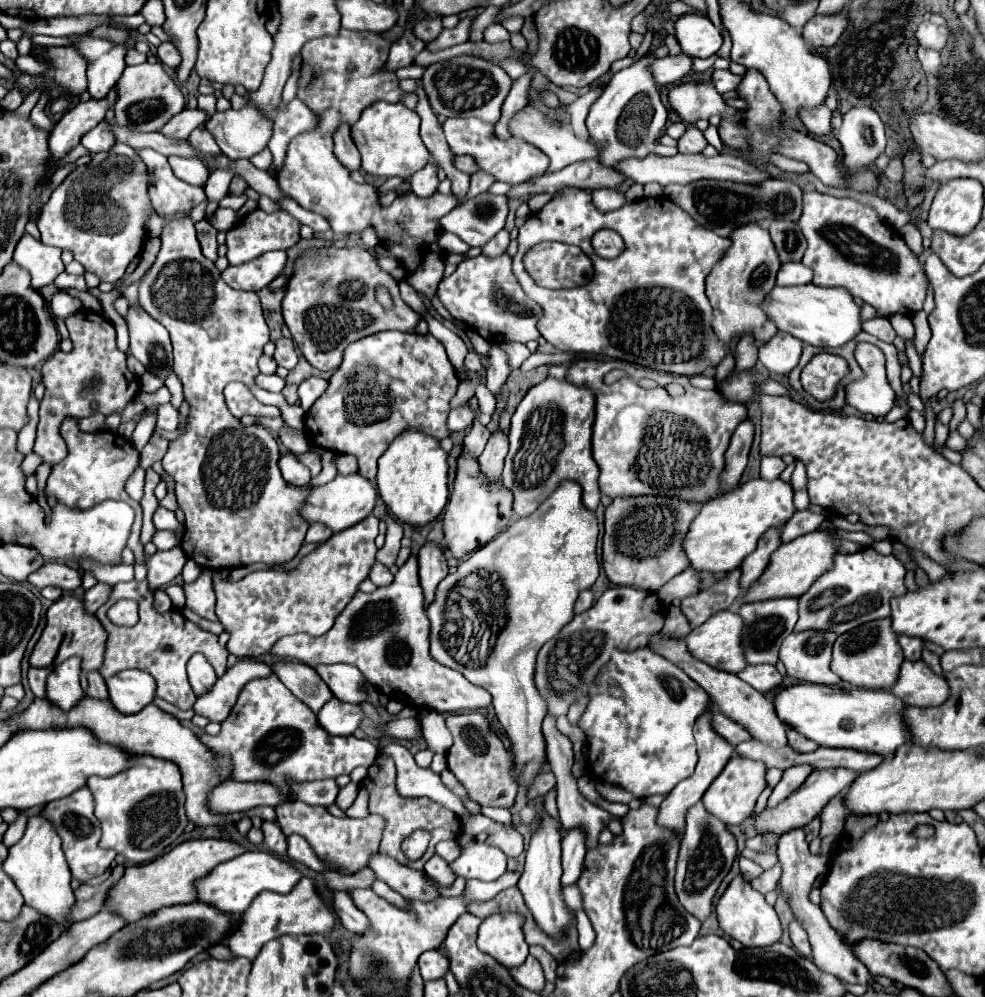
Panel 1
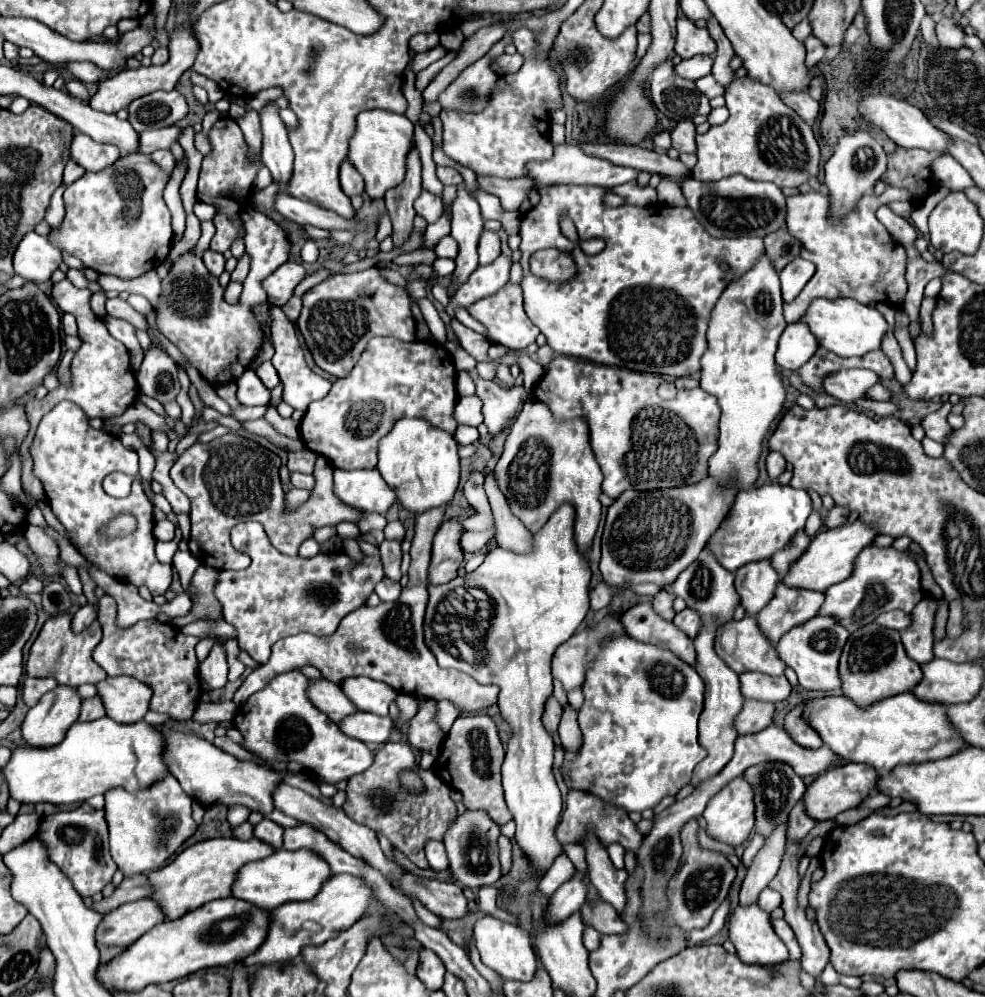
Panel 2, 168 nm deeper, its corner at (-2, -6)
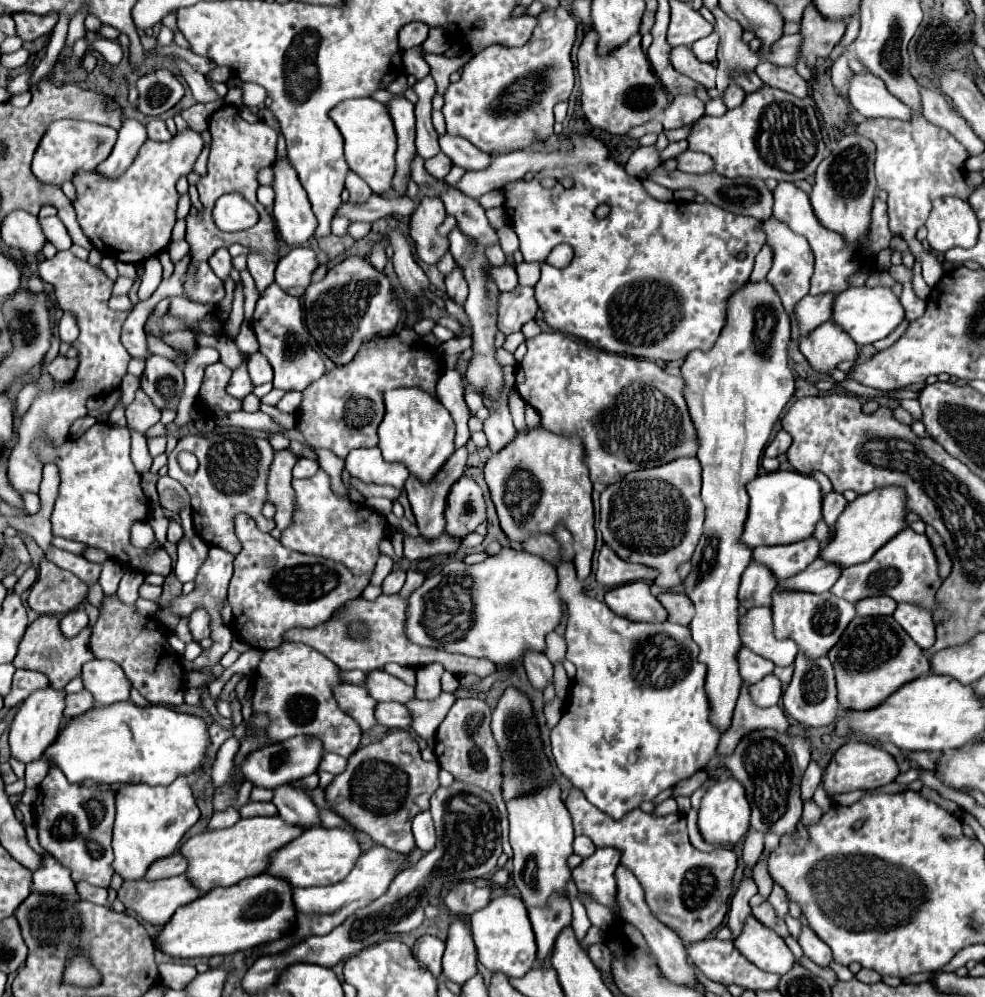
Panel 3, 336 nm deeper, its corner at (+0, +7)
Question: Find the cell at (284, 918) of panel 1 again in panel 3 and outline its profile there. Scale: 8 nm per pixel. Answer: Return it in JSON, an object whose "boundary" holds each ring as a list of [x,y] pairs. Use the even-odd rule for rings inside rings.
{"boundary":[[[376,845],[358,859],[356,867],[350,871],[350,875],[344,881],[326,885],[326,887],[294,889],[294,905],[298,909],[298,927],[296,927],[294,935],[306,937],[306,935],[330,933],[336,925],[346,921],[346,917],[354,915],[358,911],[358,907],[362,909],[362,907],[370,905],[370,901],[382,897],[382,893],[386,893],[386,889],[390,887],[390,881],[400,873],[402,865],[408,863],[408,857],[410,855],[402,855],[402,853],[396,853],[382,845]]]}

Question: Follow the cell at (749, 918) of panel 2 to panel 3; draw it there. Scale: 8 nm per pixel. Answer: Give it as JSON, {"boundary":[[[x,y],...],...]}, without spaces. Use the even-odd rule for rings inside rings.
{"boundary":[[[752,915],[746,919],[744,931],[734,941],[734,945],[750,963],[768,973],[784,975],[794,965],[794,955],[786,947],[784,939],[772,929],[766,929]]]}

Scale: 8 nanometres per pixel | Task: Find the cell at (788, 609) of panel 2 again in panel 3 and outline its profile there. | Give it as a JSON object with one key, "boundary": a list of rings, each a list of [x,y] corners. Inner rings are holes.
{"boundary":[[[816,559],[810,567],[806,567],[796,577],[790,577],[788,581],[780,581],[780,589],[794,589],[794,591],[810,591],[810,593],[824,593],[830,591],[830,587],[838,581],[842,573],[840,565],[820,561]]]}

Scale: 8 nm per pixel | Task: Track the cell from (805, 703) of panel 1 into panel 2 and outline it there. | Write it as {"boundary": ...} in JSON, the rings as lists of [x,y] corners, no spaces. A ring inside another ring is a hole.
{"boundary":[[[912,692],[876,702],[868,710],[860,710],[844,696],[812,698],[804,702],[804,718],[836,756],[870,764],[878,772],[890,772],[896,764],[944,758],[962,748],[962,740],[946,718],[946,706],[922,702]]]}

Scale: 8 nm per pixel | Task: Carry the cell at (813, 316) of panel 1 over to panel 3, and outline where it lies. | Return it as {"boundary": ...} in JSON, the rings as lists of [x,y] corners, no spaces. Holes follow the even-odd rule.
{"boundary":[[[850,287],[836,295],[832,321],[844,327],[844,331],[858,343],[868,345],[888,337],[904,319],[904,307],[890,287]]]}

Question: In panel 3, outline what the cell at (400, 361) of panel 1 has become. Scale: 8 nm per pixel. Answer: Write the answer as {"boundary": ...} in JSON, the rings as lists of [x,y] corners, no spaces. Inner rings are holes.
{"boundary":[[[378,337],[366,341],[354,361],[334,371],[304,389],[304,399],[298,409],[298,429],[312,449],[330,449],[340,459],[356,447],[374,447],[378,443],[376,429],[384,417],[382,393],[396,387],[420,387],[436,393],[436,381],[444,371],[444,361],[426,347],[408,347],[398,341]]]}

